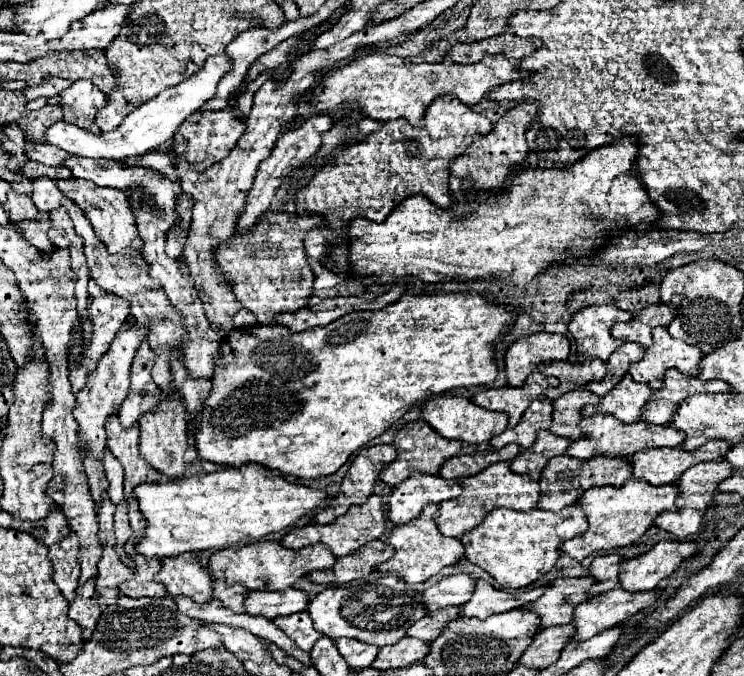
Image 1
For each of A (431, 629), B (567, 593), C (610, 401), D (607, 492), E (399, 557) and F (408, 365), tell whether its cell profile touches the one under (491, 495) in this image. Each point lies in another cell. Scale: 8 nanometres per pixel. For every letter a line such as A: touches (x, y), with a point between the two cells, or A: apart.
A: apart
B: apart
C: apart
D: apart
E: touches (438, 526)
F: apart

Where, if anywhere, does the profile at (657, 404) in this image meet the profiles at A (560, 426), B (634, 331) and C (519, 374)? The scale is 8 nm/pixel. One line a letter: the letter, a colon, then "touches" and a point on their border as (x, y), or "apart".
A: apart
B: apart
C: apart

